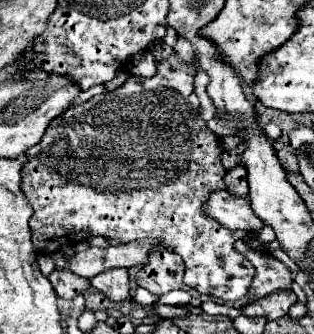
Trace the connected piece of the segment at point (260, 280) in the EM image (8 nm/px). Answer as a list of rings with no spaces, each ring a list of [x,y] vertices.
[[[242,239],[236,241],[236,251],[244,253],[244,257],[254,265],[256,275],[254,275],[254,285],[248,289],[248,295],[244,297],[244,305],[266,297],[274,291],[282,291],[282,289],[290,289],[292,287],[292,279],[290,279],[290,271],[286,269],[286,265],[282,261],[278,261],[276,257],[268,255],[268,253],[260,253],[256,249],[252,249],[250,245],[246,245]]]

